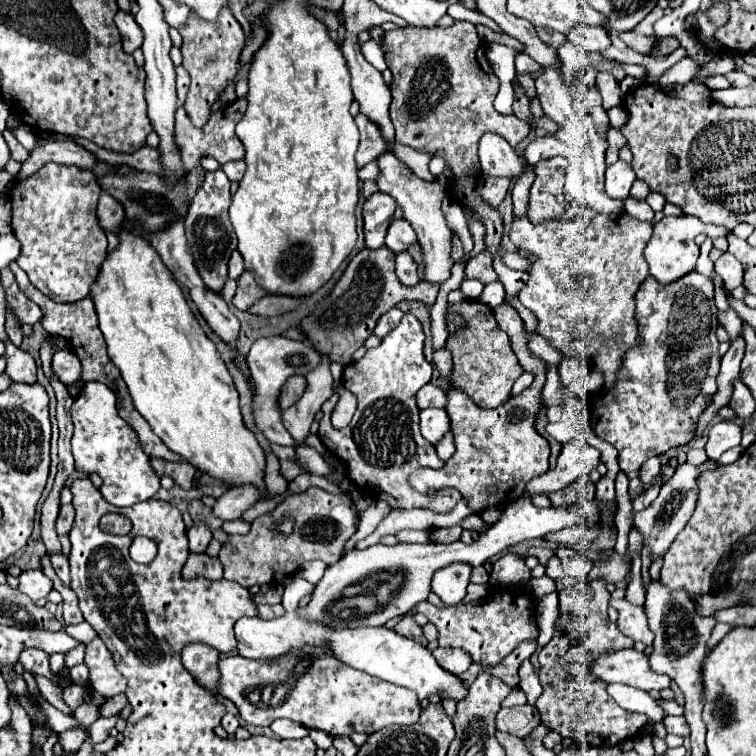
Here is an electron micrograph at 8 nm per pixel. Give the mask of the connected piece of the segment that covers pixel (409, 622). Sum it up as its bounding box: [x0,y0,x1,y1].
[393,615,423,639]

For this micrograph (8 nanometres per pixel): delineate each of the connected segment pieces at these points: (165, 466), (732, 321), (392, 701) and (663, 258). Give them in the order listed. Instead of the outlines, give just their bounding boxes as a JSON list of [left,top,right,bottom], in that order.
[[151,459,195,489],[719,309,741,341],[219,645,421,737],[645,215,732,283]]

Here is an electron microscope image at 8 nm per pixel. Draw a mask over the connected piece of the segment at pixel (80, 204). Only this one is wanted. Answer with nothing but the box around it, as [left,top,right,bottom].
[9,163,107,303]

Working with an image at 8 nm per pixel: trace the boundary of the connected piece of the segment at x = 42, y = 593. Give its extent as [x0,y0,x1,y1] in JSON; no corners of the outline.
[17,571,53,601]

